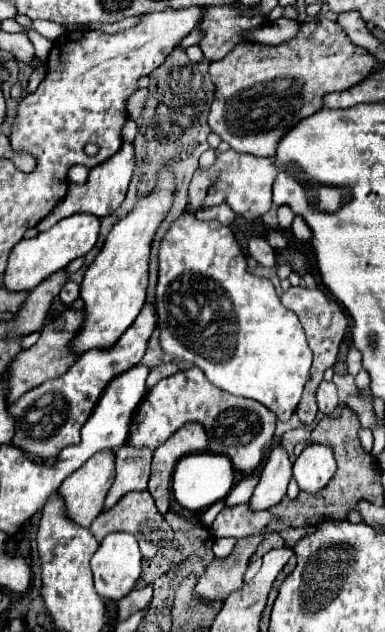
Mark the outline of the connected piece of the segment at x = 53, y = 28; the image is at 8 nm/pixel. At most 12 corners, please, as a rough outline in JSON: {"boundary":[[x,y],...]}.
{"boundary":[[33,20],[31,28],[52,42],[65,34],[64,26]]}

